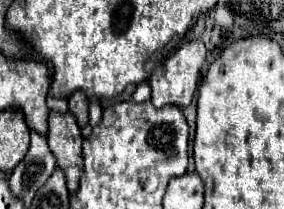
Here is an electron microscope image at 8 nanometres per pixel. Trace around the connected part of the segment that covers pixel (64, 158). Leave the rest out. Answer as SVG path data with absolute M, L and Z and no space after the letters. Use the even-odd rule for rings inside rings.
M50 113L48 145L58 169L66 175L68 191L76 193L82 175L82 135L72 113Z

